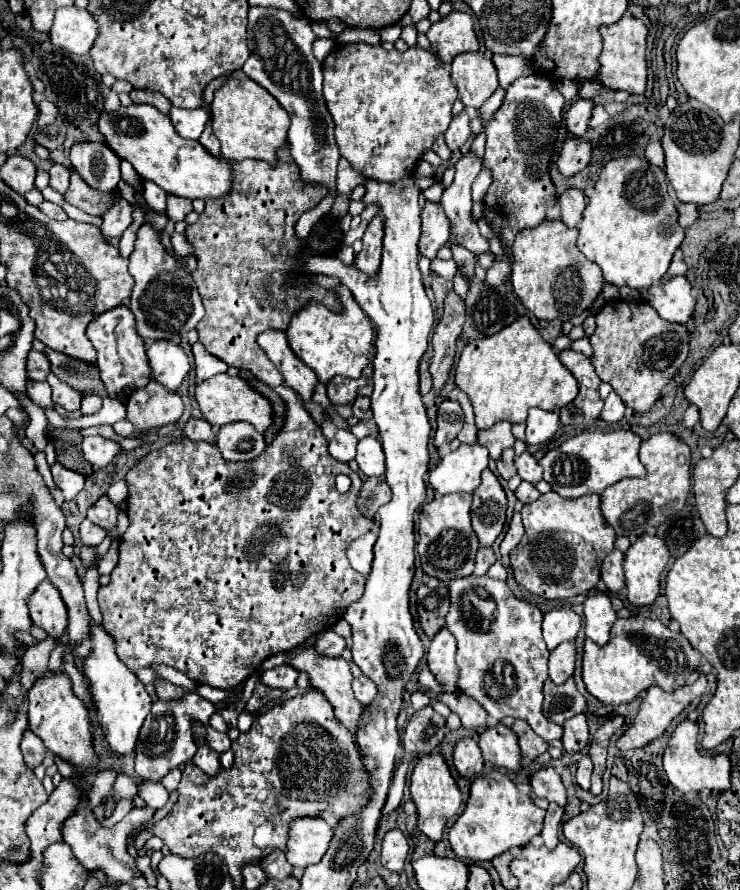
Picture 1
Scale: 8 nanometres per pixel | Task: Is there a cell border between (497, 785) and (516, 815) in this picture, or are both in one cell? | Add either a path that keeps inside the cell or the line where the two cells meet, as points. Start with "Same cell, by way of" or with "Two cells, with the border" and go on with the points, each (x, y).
Same cell, by way of (497, 804)

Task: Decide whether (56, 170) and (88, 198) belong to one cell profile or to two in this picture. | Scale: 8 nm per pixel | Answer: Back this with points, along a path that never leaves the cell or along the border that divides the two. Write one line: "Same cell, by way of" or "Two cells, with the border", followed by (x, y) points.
Two cells, with the border (62, 195), (65, 194), (65, 192), (67, 192), (67, 190), (69, 189), (71, 170)

